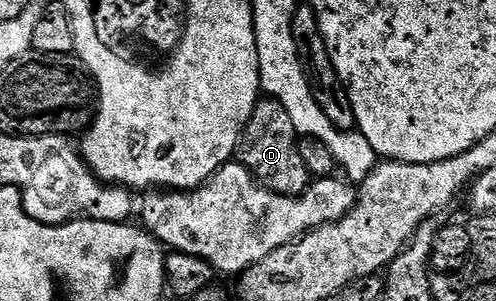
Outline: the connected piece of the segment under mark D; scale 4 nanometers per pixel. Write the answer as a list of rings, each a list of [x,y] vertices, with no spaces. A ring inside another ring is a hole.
[[[264,96],[257,104],[249,123],[243,128],[237,150],[238,164],[245,166],[266,189],[280,193],[286,197],[298,197],[307,190],[313,176],[306,169],[306,165],[298,150],[299,142],[289,114],[281,103],[272,97]]]

